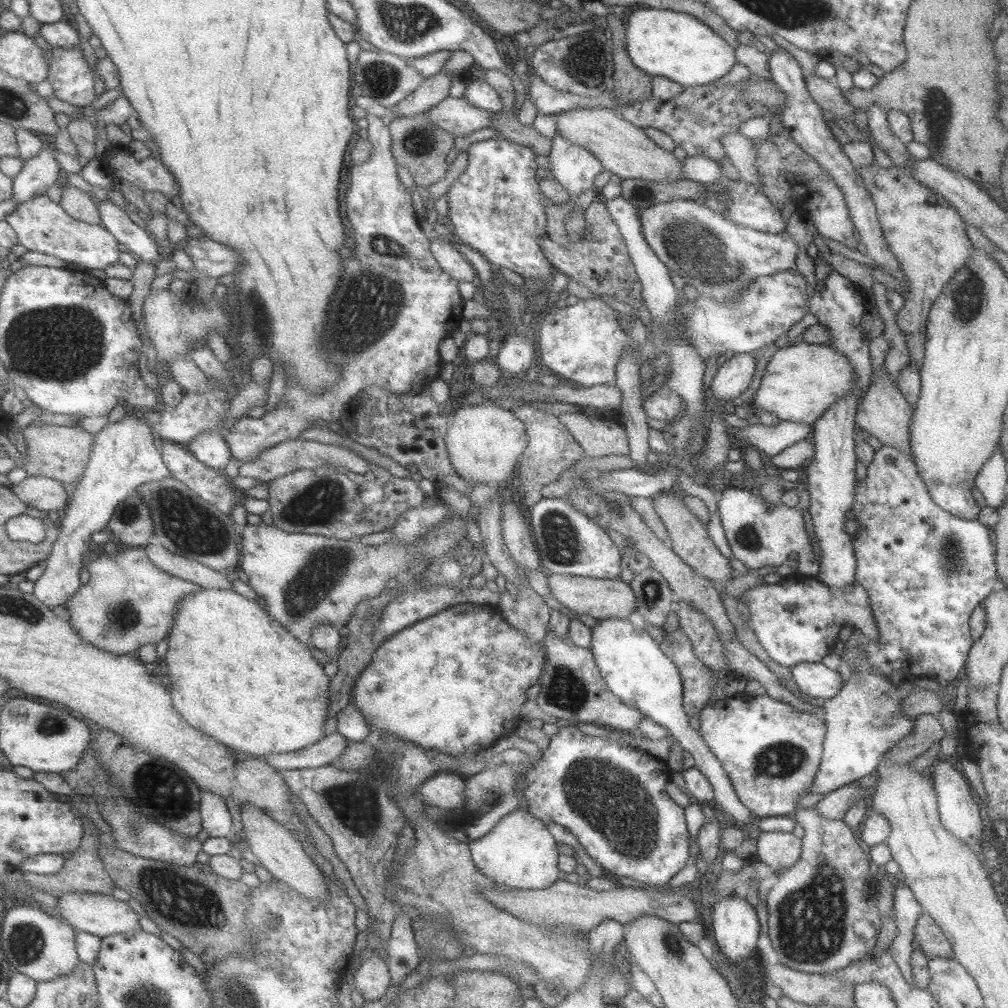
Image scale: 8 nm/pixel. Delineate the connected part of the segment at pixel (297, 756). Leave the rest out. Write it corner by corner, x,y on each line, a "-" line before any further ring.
335,730
305,750
295,750
287,754
265,754
264,760
277,770
321,768
333,765
347,752
349,741
346,736

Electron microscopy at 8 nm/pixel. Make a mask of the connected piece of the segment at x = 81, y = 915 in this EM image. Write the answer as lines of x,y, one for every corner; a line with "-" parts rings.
81,891
65,893
58,898
57,908
63,918
67,919
79,932
90,932
101,938
143,930
141,916
129,906
127,901
118,900
112,895

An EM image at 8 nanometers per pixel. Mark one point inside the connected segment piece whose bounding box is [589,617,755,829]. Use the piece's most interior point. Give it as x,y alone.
633,666

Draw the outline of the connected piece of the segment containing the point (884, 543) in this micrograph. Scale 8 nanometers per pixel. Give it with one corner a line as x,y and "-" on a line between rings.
883,444
875,445
873,458
866,466
865,478
861,480
855,479
854,487
855,496
853,496
853,502
850,506
850,510
855,515
857,522
856,537
851,539
853,556
855,557
854,582
866,590
871,614
878,632
876,638
878,641
869,641
867,639
867,643
863,643
862,645
858,643
854,648
843,649
840,660
846,662
850,672
856,672
862,666
862,658
866,658
866,662
870,664
870,668
885,679
888,679
893,672
902,672
905,678
912,680
920,677
927,677
933,680
936,678
945,681
953,680
963,670
968,650
973,641
970,626
968,625
970,614
975,606
983,601
989,592
998,588
996,566
994,565
994,552
996,548
994,547
995,542
992,530
979,523
977,519
965,520
964,518
957,518
956,516
950,515
946,510
940,509
939,506
931,501
926,486
917,474
912,457
892,446

